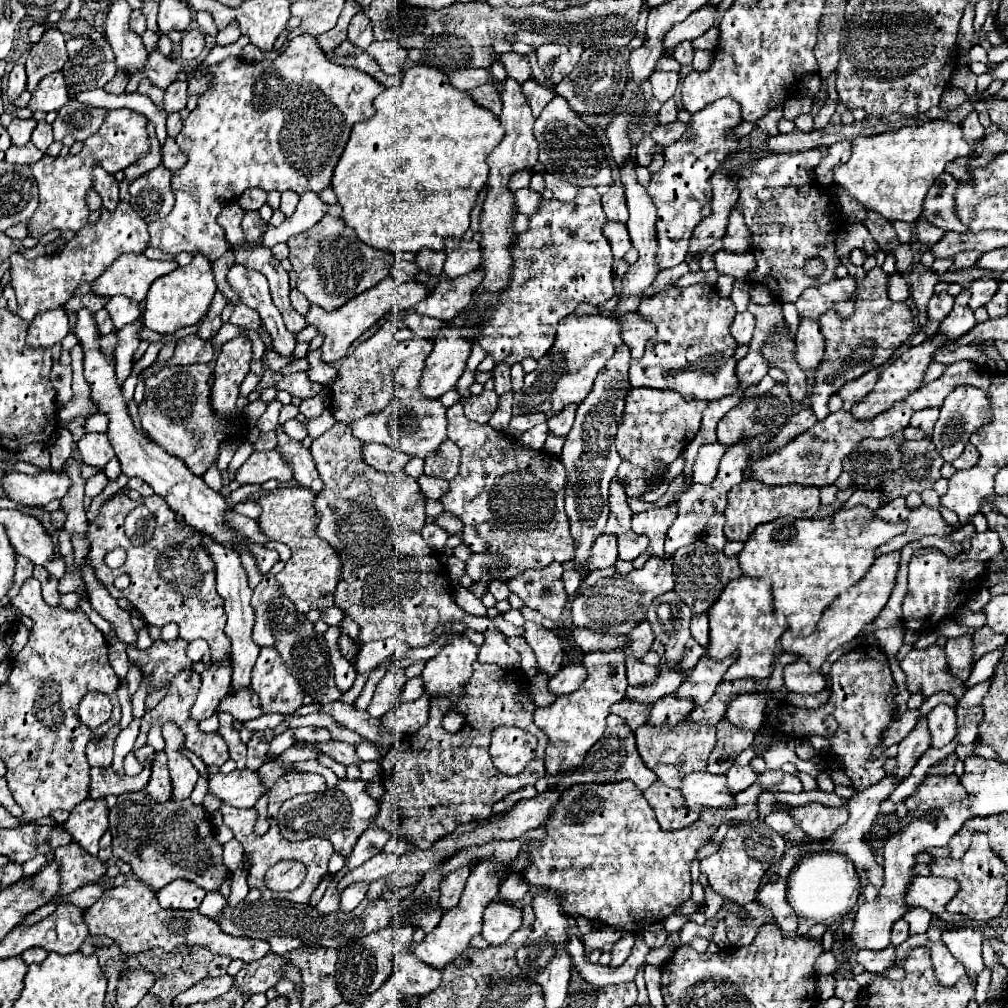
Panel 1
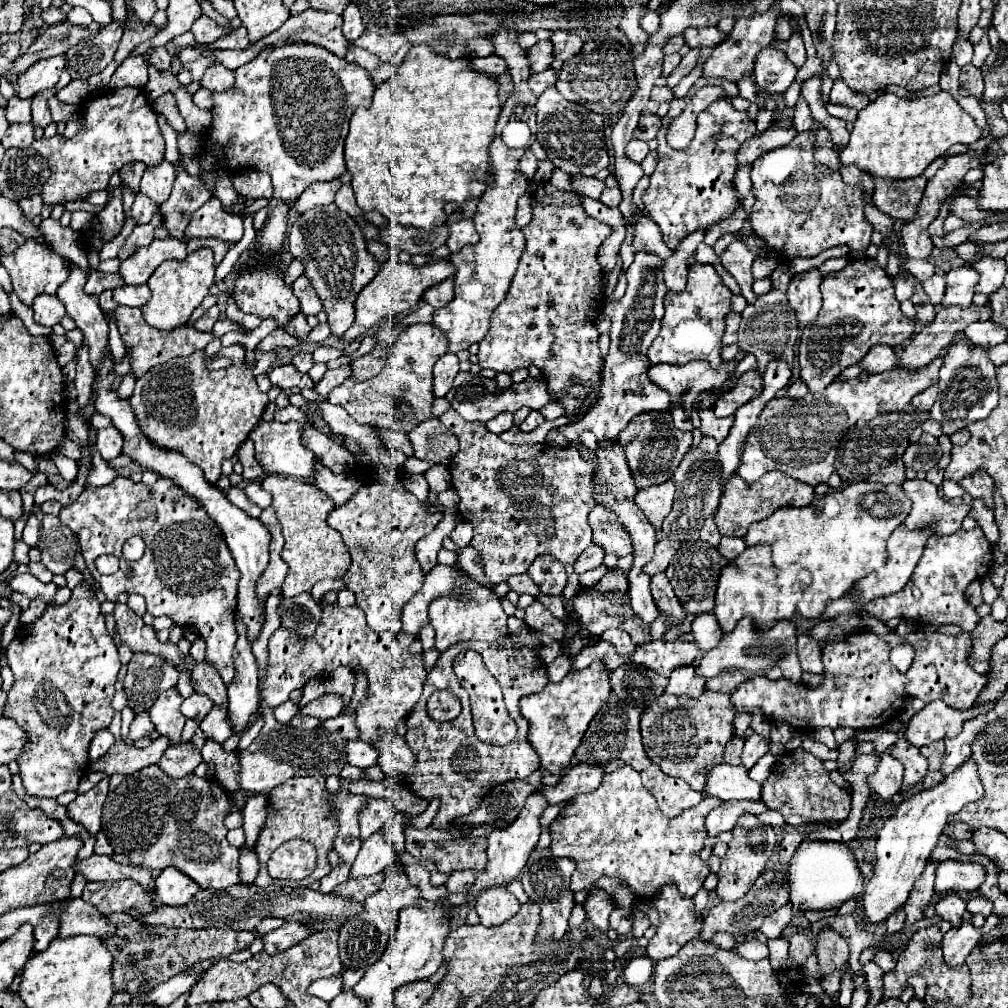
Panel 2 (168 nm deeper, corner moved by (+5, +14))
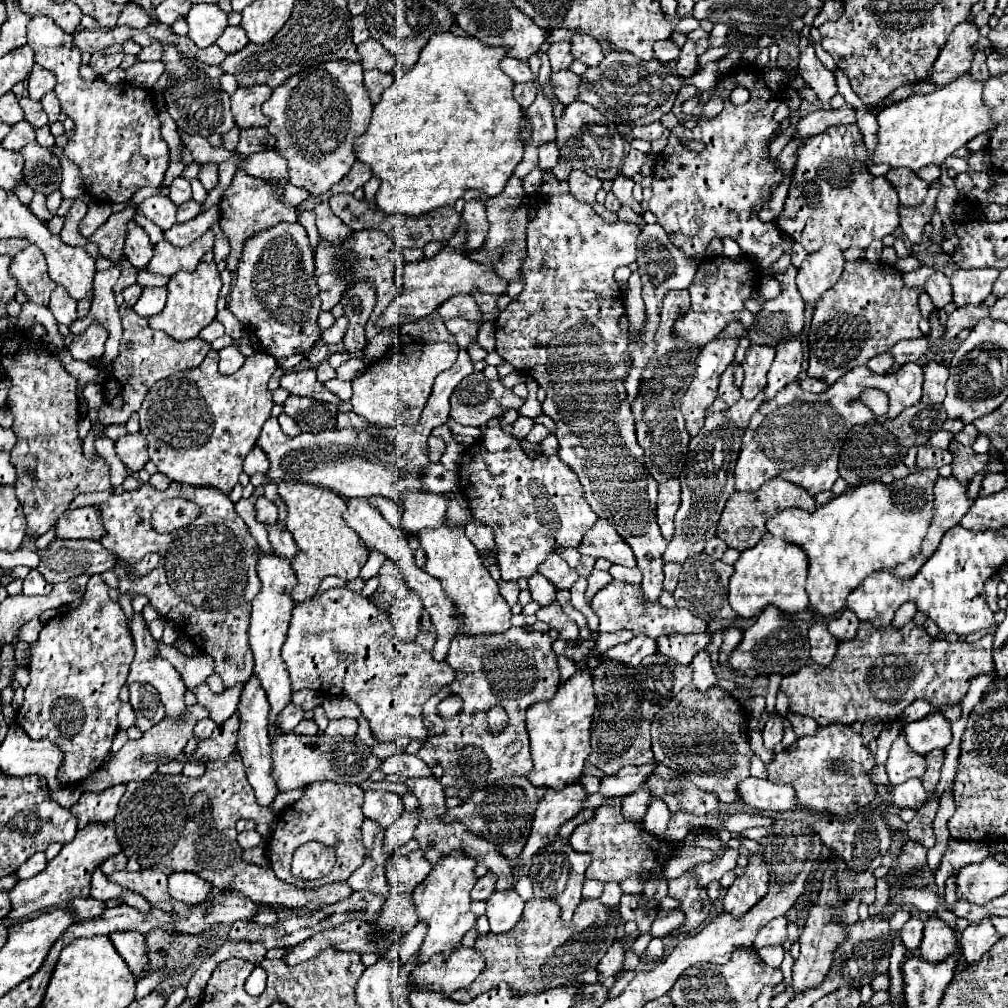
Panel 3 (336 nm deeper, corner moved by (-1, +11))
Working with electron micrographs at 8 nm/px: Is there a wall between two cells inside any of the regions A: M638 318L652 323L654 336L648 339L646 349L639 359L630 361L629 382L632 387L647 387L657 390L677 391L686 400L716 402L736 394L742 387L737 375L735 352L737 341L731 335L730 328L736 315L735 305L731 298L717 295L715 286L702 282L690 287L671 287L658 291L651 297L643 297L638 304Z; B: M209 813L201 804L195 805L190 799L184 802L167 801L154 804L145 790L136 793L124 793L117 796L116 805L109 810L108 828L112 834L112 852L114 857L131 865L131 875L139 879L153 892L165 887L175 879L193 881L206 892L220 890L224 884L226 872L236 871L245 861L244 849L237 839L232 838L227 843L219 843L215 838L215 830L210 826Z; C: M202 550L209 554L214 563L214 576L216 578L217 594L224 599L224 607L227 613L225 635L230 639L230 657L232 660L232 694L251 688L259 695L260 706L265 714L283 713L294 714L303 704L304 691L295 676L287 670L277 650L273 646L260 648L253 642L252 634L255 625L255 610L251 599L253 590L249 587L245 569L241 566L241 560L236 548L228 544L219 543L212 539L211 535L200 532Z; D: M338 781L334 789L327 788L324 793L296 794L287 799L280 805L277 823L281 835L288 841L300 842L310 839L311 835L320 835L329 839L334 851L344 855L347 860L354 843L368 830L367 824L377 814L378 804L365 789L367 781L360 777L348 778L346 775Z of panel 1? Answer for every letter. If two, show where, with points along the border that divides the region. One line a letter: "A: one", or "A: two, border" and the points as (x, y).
A: one
B: two, border (223, 845), (221, 860), (223, 866), (228, 871)
C: two, border (260, 648), (249, 676), (250, 686)
D: one

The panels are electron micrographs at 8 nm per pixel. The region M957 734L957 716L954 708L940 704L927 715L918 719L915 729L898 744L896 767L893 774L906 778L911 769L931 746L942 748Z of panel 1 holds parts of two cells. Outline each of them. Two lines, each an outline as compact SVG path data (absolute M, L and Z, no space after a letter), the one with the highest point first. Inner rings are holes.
M936 705L927 715L927 720L933 747L942 748L956 736L957 716L953 707Z
M921 717L918 719L915 729L898 744L899 753L897 753L896 767L893 774L898 775L898 778L902 779L909 776L917 760L931 746L931 735L927 717Z

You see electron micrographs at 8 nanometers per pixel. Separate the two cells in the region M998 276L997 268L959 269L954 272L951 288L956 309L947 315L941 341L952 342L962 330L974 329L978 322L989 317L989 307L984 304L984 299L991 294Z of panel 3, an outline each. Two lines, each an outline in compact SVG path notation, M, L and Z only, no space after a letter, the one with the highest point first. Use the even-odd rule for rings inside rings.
M984 268L959 269L951 277L953 302L956 308L984 303L984 299L992 292L994 281L999 276L999 269Z
M982 303L978 306L966 305L956 308L952 314L947 315L944 334L941 341L952 342L965 328L974 329L974 326L989 317L989 307Z

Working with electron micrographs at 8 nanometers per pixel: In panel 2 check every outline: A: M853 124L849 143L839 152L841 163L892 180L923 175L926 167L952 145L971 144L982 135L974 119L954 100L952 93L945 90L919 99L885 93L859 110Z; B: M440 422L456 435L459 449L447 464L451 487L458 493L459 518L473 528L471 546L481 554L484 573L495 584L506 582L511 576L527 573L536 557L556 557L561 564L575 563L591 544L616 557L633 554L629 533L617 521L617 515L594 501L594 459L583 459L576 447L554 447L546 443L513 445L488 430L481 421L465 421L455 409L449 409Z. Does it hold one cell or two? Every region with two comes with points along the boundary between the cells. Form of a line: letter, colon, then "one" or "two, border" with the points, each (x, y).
A: one
B: two, border (597, 505), (587, 516), (587, 521), (592, 531), (592, 543)

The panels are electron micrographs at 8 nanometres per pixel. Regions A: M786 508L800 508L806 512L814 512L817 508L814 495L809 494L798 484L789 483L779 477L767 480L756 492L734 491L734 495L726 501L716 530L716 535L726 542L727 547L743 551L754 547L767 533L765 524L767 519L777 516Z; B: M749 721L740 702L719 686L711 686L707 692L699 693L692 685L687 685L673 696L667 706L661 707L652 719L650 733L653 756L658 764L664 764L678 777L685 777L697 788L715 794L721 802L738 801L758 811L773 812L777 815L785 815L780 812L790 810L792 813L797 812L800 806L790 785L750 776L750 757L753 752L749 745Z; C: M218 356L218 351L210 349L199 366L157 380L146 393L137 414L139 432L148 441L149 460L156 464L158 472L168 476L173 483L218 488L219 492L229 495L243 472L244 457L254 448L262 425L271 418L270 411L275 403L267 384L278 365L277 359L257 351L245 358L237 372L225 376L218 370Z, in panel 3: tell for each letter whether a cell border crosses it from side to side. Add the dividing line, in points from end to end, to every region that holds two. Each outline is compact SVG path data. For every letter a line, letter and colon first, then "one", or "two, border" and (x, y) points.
A: one
B: two, border (750, 776), (743, 778), (736, 785), (738, 800)
C: one

